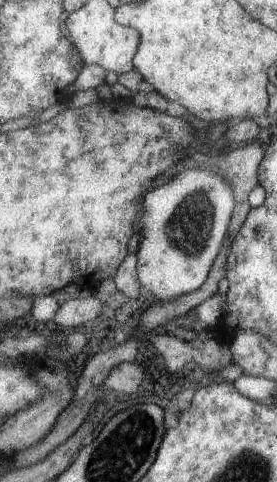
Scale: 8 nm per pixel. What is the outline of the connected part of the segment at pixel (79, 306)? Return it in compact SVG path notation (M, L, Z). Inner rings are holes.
M93 293L86 299L69 299L61 302L61 308L54 318L54 322L61 326L81 326L92 322L101 314L103 302Z

